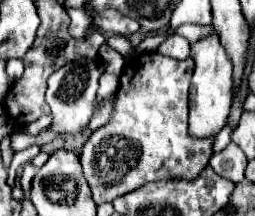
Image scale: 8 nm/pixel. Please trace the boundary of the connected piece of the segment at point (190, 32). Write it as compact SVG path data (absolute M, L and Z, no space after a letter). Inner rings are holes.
M192 24L192 26L180 26L180 28L176 28L176 30L170 30L170 28L168 28L166 34L180 34L180 36L184 36L190 44L194 44L196 40L208 36L210 30L212 30L212 26L196 26L196 24Z

